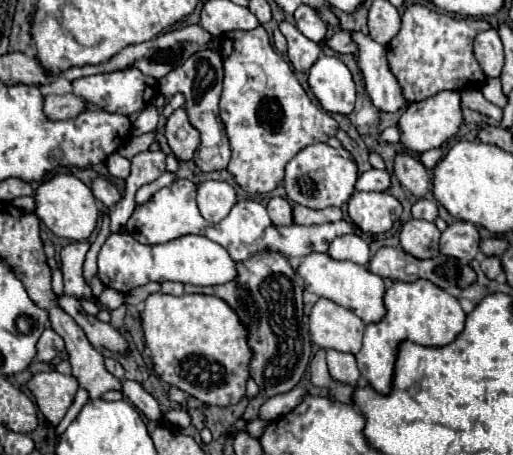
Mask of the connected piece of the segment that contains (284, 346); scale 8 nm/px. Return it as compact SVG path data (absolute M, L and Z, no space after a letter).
M260 252L246 262L236 264L236 278L220 286L186 286L188 294L210 294L222 298L240 318L248 332L248 346L252 348L252 362L248 372L254 382L268 394L290 392L308 368L312 346L310 338L300 338L302 332L302 290L304 282L296 282L288 260L278 252Z

